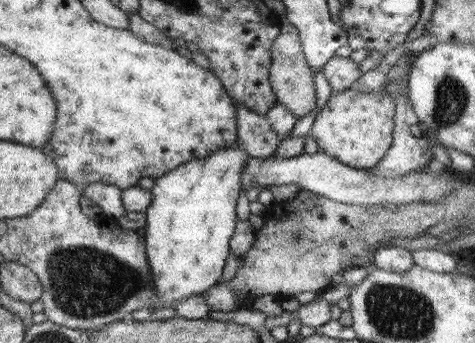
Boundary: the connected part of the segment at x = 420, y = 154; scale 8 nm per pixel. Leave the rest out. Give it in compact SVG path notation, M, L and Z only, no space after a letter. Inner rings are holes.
M388 84L385 85L384 90L393 97L395 103L395 116L393 117L395 126L392 132L393 142L388 152L384 155L384 158L380 160L380 163L376 167L364 170L368 170L371 174L376 174L377 176L391 178L404 175L411 171L417 171L417 169L424 167L432 161L433 153L430 151L428 142L423 137L416 138L410 132L410 125L418 123L419 119L414 111L412 111L411 101L405 96L405 93L407 93L405 85Z

